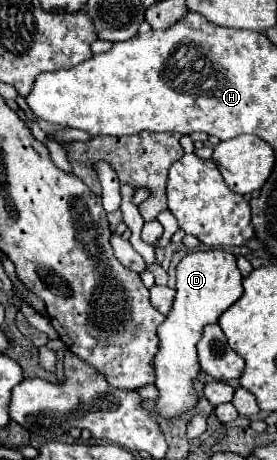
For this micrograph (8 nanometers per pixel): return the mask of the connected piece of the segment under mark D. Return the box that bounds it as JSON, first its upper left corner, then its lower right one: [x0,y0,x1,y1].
[154,250,242,420]

